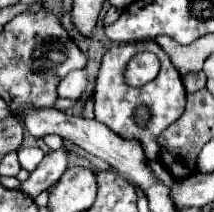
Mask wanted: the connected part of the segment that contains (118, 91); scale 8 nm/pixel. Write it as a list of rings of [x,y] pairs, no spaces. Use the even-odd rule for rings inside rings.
[[[156,41],[114,45],[104,53],[102,67],[100,67],[98,77],[96,77],[96,89],[94,89],[94,117],[98,121],[102,121],[104,125],[108,125],[118,135],[122,135],[126,139],[138,139],[150,161],[160,161],[158,135],[166,127],[170,127],[170,123],[174,123],[174,119],[178,119],[182,115],[184,103],[186,103],[186,89],[182,93],[180,73],[176,71],[176,67],[172,67],[170,57],[166,55],[166,51]],[[142,51],[150,51],[160,59],[160,73],[150,83],[146,83],[142,87],[132,87],[126,83],[126,67],[128,67],[130,59]],[[138,107],[148,107],[148,111],[150,111],[150,119],[146,121],[144,127],[136,123],[136,109]]]

